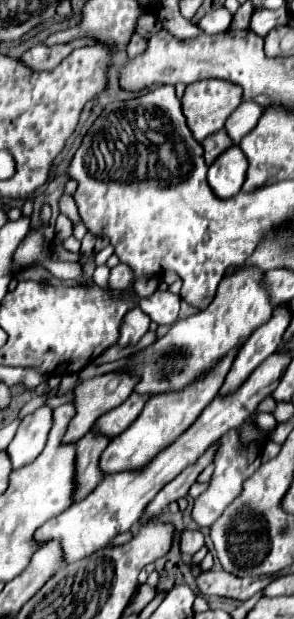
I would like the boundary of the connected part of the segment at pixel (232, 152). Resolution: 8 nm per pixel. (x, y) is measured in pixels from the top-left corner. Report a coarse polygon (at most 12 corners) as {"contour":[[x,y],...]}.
{"contour":[[231,146],[209,166],[209,186],[219,198],[235,196],[247,158]]}

